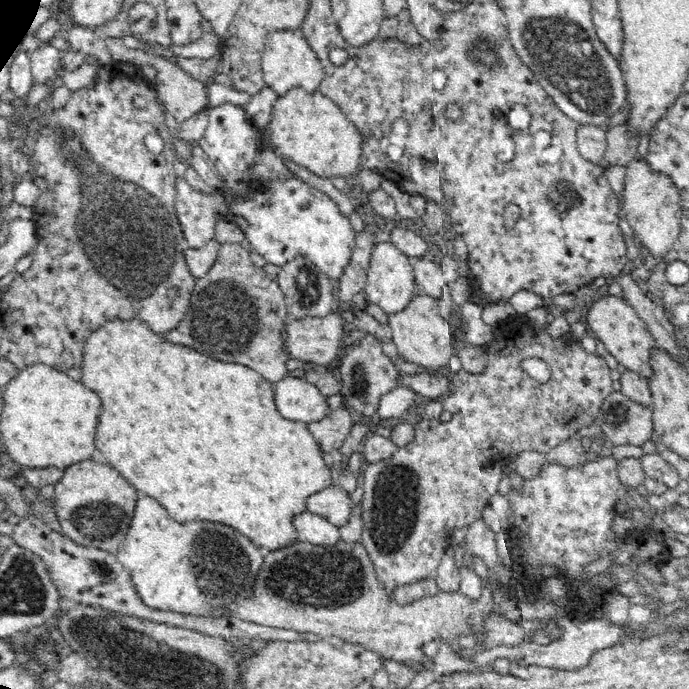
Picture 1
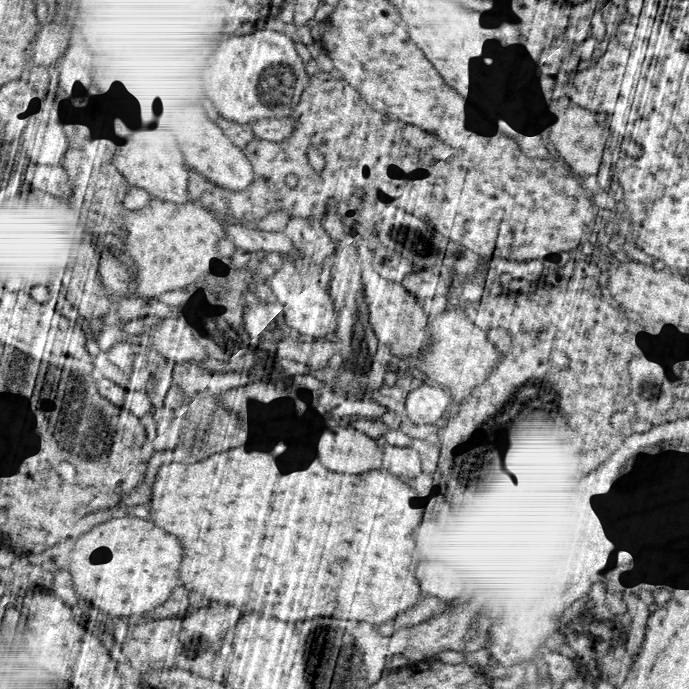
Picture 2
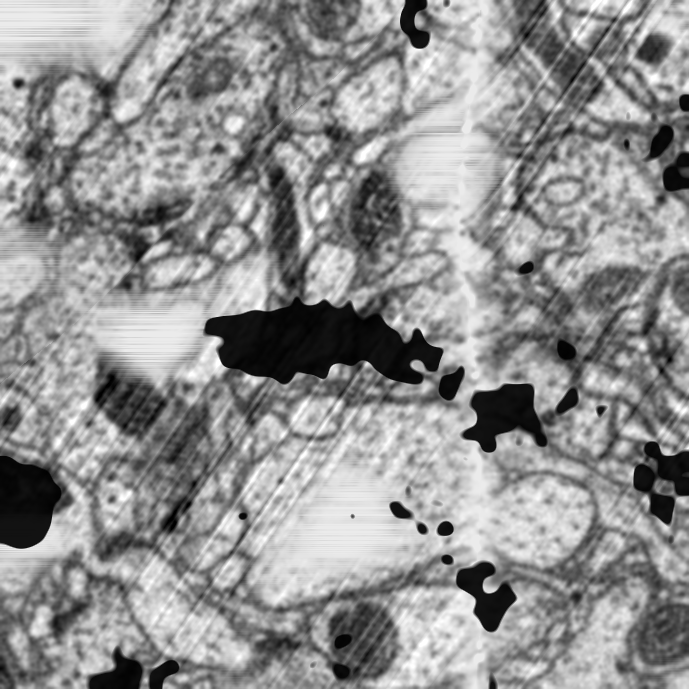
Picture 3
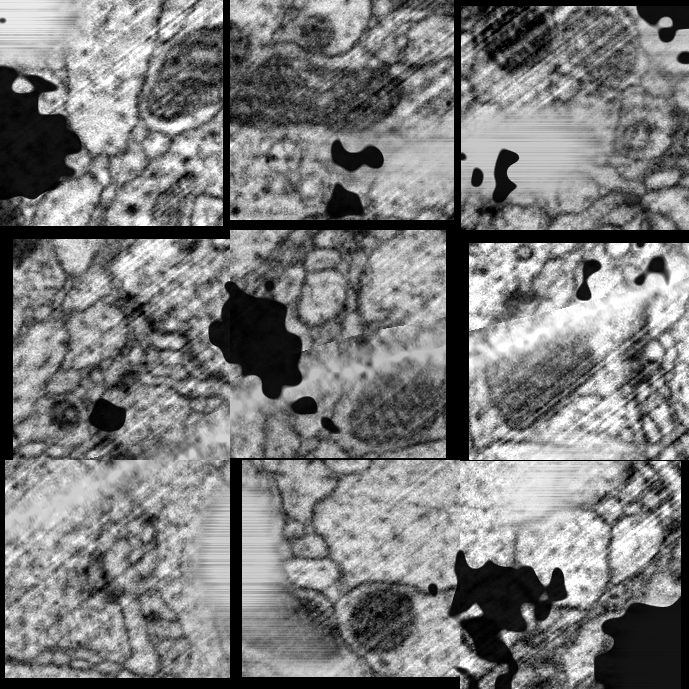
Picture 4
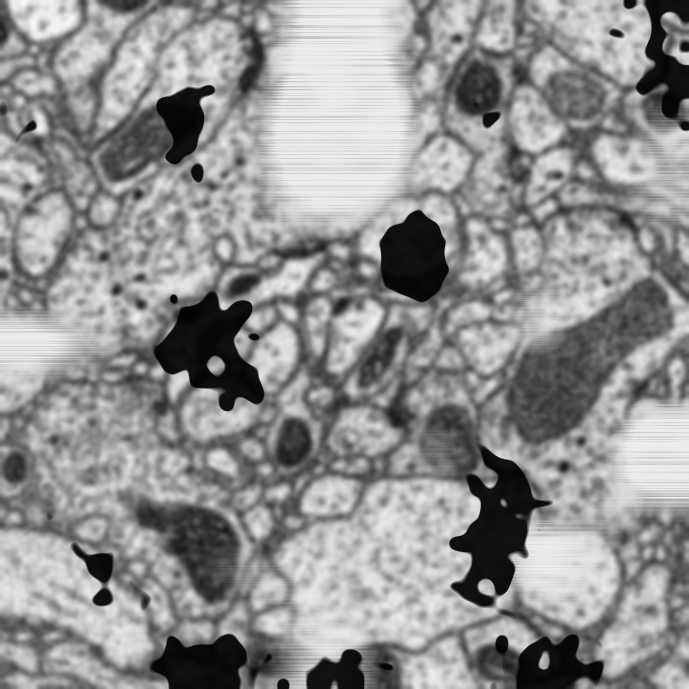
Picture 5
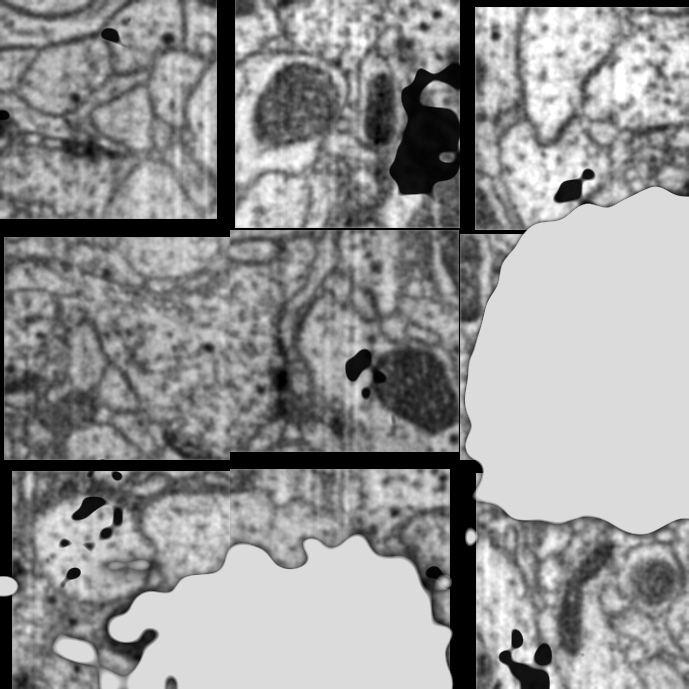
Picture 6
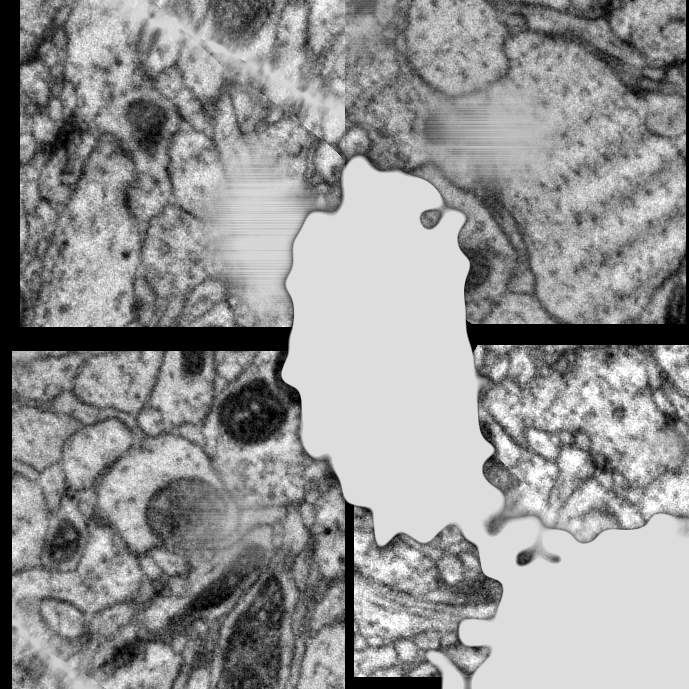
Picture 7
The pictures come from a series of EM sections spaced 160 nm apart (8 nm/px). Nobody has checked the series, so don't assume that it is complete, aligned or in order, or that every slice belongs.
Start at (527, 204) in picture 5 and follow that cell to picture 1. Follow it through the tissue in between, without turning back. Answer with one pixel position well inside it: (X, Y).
(185, 21)

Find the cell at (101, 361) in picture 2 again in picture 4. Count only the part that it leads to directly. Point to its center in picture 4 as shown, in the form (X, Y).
(560, 292)

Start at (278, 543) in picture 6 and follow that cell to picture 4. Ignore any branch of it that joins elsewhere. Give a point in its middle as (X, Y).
(436, 514)

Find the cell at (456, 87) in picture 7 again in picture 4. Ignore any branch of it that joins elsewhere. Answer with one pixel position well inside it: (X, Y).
(561, 559)

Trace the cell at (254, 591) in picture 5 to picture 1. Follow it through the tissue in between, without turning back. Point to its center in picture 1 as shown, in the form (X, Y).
(335, 506)

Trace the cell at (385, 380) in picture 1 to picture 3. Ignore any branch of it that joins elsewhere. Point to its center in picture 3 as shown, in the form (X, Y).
(284, 172)

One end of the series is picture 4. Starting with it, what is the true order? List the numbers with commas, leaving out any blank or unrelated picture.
4, 1, 5, 2, 3, 7, 6

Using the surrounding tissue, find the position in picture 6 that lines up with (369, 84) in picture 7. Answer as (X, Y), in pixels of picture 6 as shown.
(46, 639)

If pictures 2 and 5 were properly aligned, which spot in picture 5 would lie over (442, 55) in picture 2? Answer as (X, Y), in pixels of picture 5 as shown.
(128, 100)

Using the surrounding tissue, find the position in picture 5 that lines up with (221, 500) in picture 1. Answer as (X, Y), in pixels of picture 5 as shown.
(390, 608)

